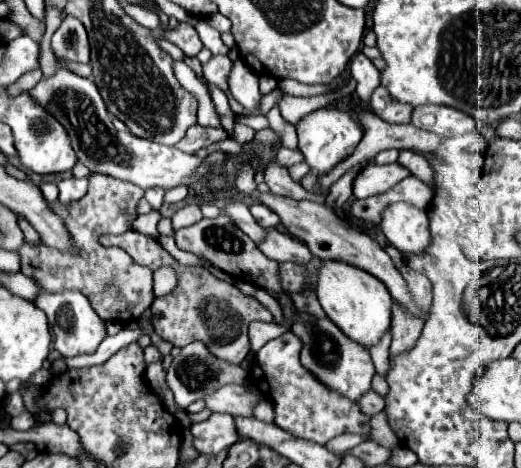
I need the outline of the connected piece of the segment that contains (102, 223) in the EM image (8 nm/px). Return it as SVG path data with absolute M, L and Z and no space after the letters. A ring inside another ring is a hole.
M92 172L88 194L80 202L74 202L70 206L62 206L58 202L50 204L52 210L64 218L76 248L80 250L80 256L58 252L54 248L48 248L46 244L30 246L28 242L24 242L24 246L18 250L18 254L22 256L22 272L34 278L42 288L48 288L50 292L52 290L82 292L102 320L118 320L118 322L136 320L146 308L150 308L154 300L152 272L144 266L134 266L132 258L126 258L124 262L122 258L125 251L116 246L104 248L100 244L100 236L108 232L130 230L130 224L122 212L130 210L136 216L136 202L142 196L144 190L136 188L136 184L128 184L126 180L116 180L100 172Z

